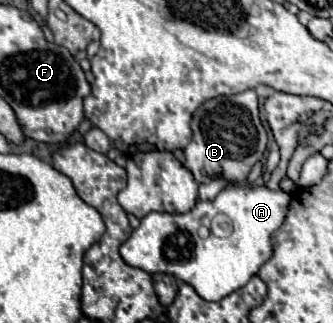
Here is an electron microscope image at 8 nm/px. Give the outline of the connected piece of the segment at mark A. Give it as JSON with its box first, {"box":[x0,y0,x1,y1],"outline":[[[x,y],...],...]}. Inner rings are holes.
{"box":[120,183,290,301],"outline":[[[230,183],[216,199],[198,201],[186,213],[150,213],[140,221],[140,227],[120,247],[122,259],[130,267],[144,269],[148,273],[170,273],[176,279],[192,285],[196,293],[206,301],[220,301],[228,293],[244,287],[254,277],[260,265],[270,259],[270,237],[284,223],[288,213],[290,195],[284,191],[272,191],[266,185],[246,187]],[[224,213],[232,219],[232,235],[222,239],[216,235],[200,237],[200,227],[206,219]]]}

